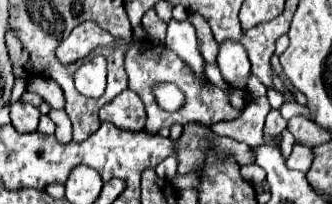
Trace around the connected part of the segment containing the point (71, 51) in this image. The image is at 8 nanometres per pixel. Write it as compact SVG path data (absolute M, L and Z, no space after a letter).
M86 21L70 33L68 39L60 43L56 55L60 63L74 63L74 59L82 59L88 55L88 49L96 49L98 45L116 45L118 41L104 29L98 27L94 21Z

